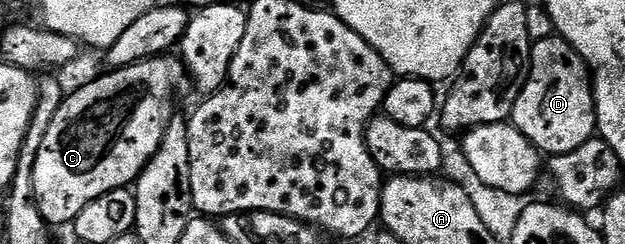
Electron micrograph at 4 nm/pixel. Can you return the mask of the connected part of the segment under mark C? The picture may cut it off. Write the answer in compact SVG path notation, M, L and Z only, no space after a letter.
M174 54L153 56L150 60L107 73L107 76L88 81L83 88L63 99L56 118L52 118L52 126L48 126L48 134L44 134L44 146L40 146L40 154L36 154L34 200L47 225L69 225L78 217L80 210L88 206L88 202L117 188L129 189L137 181L146 163L156 154L170 124L175 111L174 88L188 80L186 65Z

